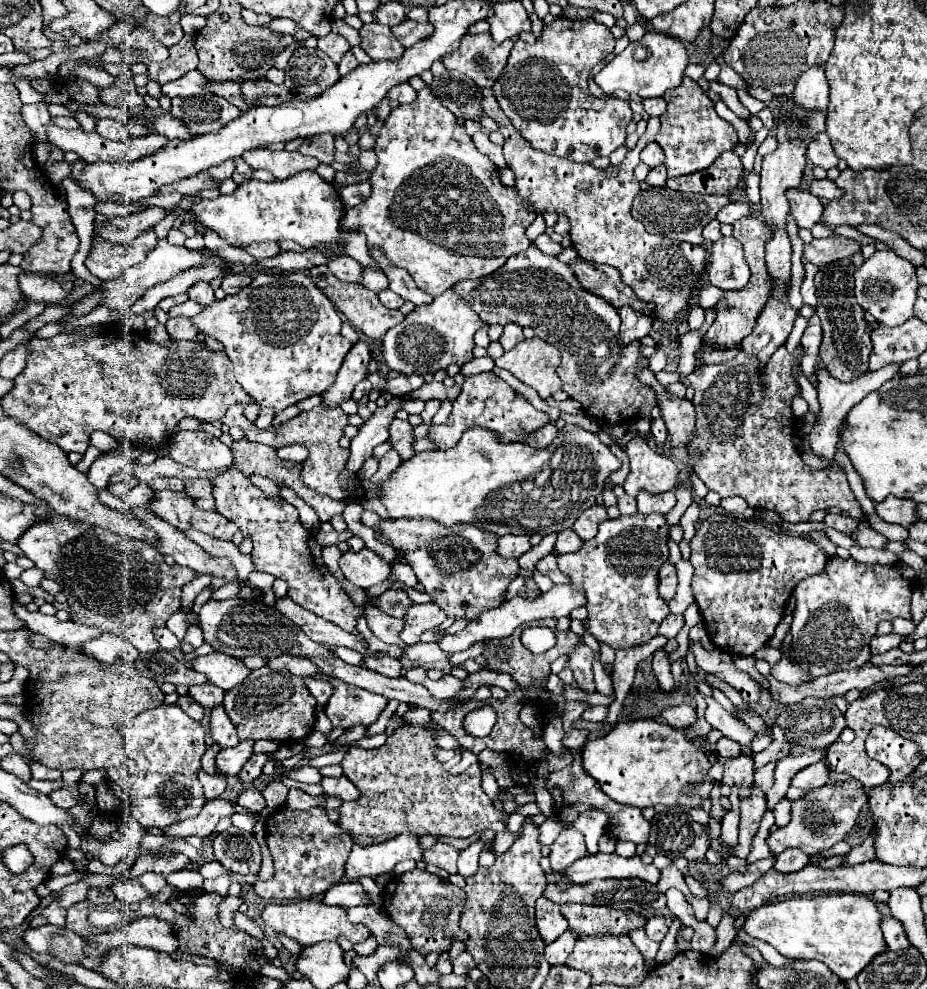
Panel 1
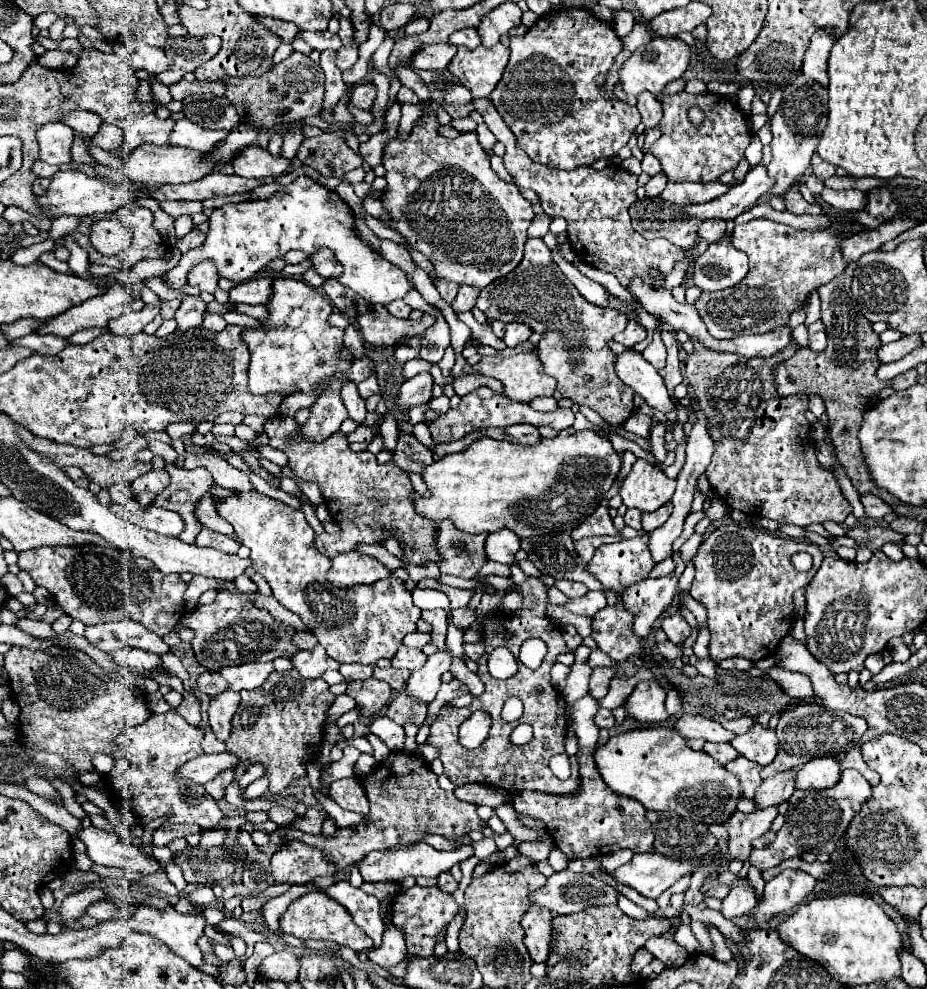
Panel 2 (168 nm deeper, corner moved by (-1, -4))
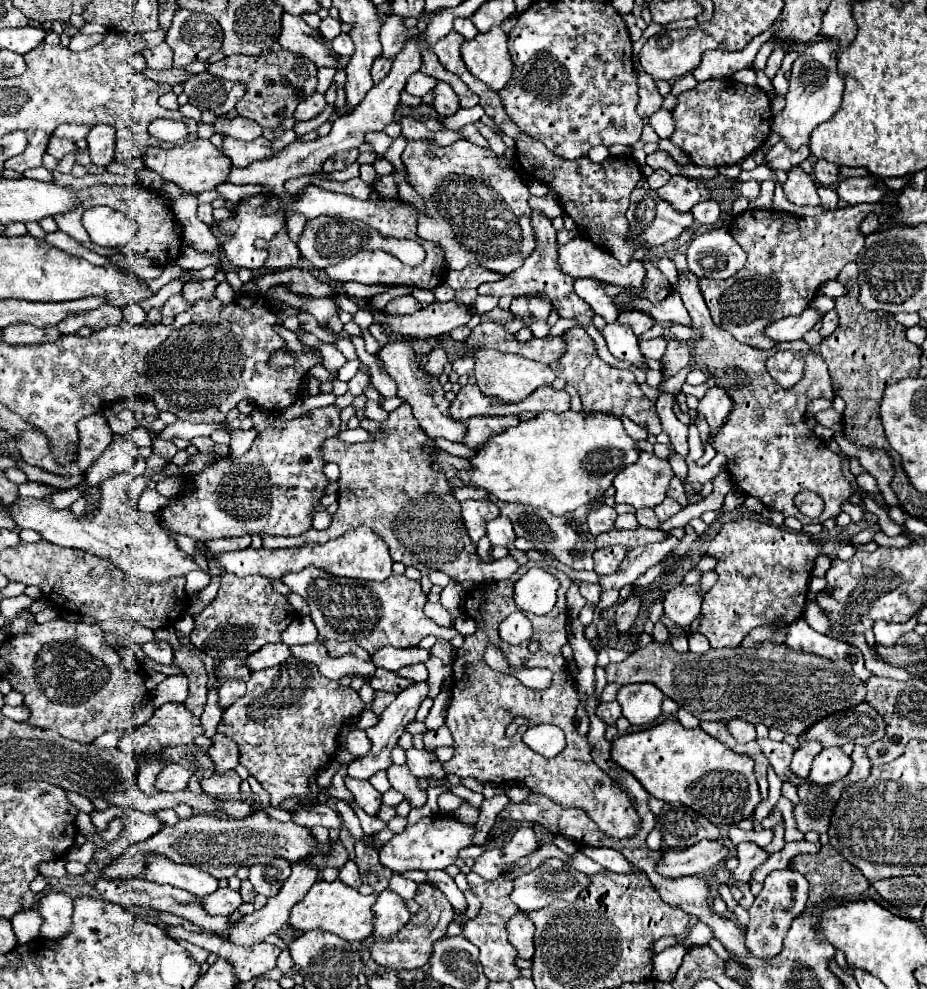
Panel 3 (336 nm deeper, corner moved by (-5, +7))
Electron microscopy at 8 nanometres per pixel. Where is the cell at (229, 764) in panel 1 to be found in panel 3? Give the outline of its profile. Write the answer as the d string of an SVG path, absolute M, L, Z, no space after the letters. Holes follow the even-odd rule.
M170 764L166 768L162 768L162 772L156 778L156 788L160 792L178 792L178 790L186 790L188 780L192 776L192 770L184 770L178 764Z

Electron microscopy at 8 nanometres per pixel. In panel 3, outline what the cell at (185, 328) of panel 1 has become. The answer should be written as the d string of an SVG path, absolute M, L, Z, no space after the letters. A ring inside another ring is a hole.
M192 280L192 282L186 282L184 284L184 290L182 290L182 296L186 302L194 304L198 300L208 300L214 296L214 290L216 290L216 280Z

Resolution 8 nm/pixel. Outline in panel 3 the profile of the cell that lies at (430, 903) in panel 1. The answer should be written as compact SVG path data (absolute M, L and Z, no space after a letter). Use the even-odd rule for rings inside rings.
M420 884L414 900L420 904L420 912L408 920L408 924L402 928L402 932L396 932L396 936L392 936L392 940L376 940L372 944L370 956L376 964L392 968L392 970L422 968L428 964L428 960L432 956L434 942L446 936L446 928L452 922L454 912L452 912L452 906L448 904L448 900L442 896L442 892L430 884Z

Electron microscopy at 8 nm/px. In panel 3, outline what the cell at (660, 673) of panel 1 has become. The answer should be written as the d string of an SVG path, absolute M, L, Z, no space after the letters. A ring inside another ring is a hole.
M628 684L618 692L624 718L634 726L652 724L660 716L664 694L652 684Z

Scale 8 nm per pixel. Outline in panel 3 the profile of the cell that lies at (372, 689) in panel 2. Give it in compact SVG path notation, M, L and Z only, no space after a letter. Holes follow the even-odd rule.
M378 668L378 670L376 670L376 676L370 680L370 686L372 686L374 690L392 692L392 694L402 692L402 690L408 688L410 684L414 684L414 682L408 680L408 678L402 678L402 676L398 676L398 674L394 674L394 672L382 670L382 668Z

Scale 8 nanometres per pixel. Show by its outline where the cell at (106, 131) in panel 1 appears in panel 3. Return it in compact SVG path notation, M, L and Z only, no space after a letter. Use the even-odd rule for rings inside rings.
M98 124L88 132L88 136L86 136L88 152L96 166L108 166L112 162L114 138L116 138L116 130L106 124Z

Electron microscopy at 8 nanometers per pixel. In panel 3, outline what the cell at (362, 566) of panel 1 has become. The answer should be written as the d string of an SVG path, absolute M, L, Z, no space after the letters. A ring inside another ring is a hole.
M356 528L346 532L340 538L334 538L326 544L304 544L300 548L282 548L282 550L268 550L268 548L246 548L236 552L226 552L216 556L216 560L236 576L250 576L258 574L268 580L282 580L284 572L300 572L306 566L318 566L332 576L346 576L346 578L360 578L360 580L376 580L382 582L392 576L392 558L388 548L380 536L376 536L370 528Z

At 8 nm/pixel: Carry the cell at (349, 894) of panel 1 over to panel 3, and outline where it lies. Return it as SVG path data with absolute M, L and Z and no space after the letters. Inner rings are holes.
M348 860L342 868L340 868L340 880L352 888L360 888L362 880L360 880L360 874L358 874L358 868L354 864L354 860Z

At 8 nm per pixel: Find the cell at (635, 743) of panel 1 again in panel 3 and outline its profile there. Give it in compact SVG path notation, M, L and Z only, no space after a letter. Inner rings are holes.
M666 720L654 728L616 738L612 742L612 758L636 776L654 798L688 804L718 826L738 824L752 816L760 804L754 760L746 754L736 754L700 728L686 730L678 720Z

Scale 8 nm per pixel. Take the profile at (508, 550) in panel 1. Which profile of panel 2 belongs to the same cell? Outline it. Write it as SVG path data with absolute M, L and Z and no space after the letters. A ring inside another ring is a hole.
M510 529L496 531L496 533L488 535L488 539L486 539L486 555L488 555L488 559L498 561L498 563L512 565L518 549L520 549L520 537Z

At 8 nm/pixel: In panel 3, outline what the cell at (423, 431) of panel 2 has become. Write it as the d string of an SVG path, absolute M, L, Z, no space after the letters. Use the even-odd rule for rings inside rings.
M434 440L436 444L438 444L438 448L440 450L446 450L446 452L450 452L450 454L454 454L454 456L458 456L458 458L474 458L476 456L476 452L474 450L470 450L468 446L464 446L464 444L454 444L454 442L448 442L448 440Z

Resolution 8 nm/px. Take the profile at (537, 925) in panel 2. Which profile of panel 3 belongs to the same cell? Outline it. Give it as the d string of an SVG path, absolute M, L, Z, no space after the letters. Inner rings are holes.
M516 914L508 920L506 930L510 944L516 948L518 956L530 960L534 956L534 924L524 914Z

